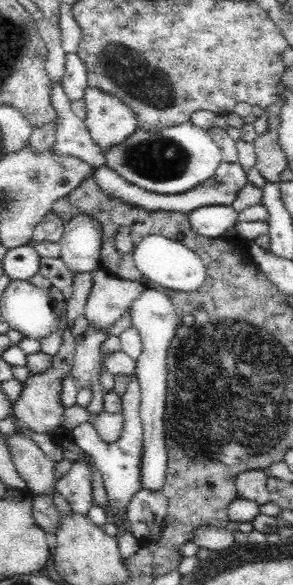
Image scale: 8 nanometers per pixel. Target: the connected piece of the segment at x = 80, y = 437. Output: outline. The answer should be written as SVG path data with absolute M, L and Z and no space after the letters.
M134 367L134 373L132 373L131 379L126 387L126 391L122 396L122 401L123 401L123 405L122 405L121 412L124 414L123 430L122 433L120 434L120 437L118 437L116 441L112 443L104 443L102 441L98 441L96 438L96 433L94 431L94 428L92 428L92 424L90 423L83 423L82 425L77 425L75 428L72 429L73 440L75 440L75 442L81 447L81 450L83 451L84 454L88 454L93 459L93 462L95 463L95 468L102 474L102 477L104 478L104 485L107 491L107 505L111 507L111 510L108 510L108 508L105 508L105 510L107 511L108 521L110 523L114 523L114 516L112 516L112 511L113 513L118 513L118 511L122 511L122 509L127 509L126 505L128 505L128 501L130 501L130 497L132 497L132 495L136 493L136 490L140 489L141 487L141 463L142 463L142 452L143 452L144 428L143 428L141 417L139 416L139 405L141 402L141 385L138 376L135 374L135 367Z

